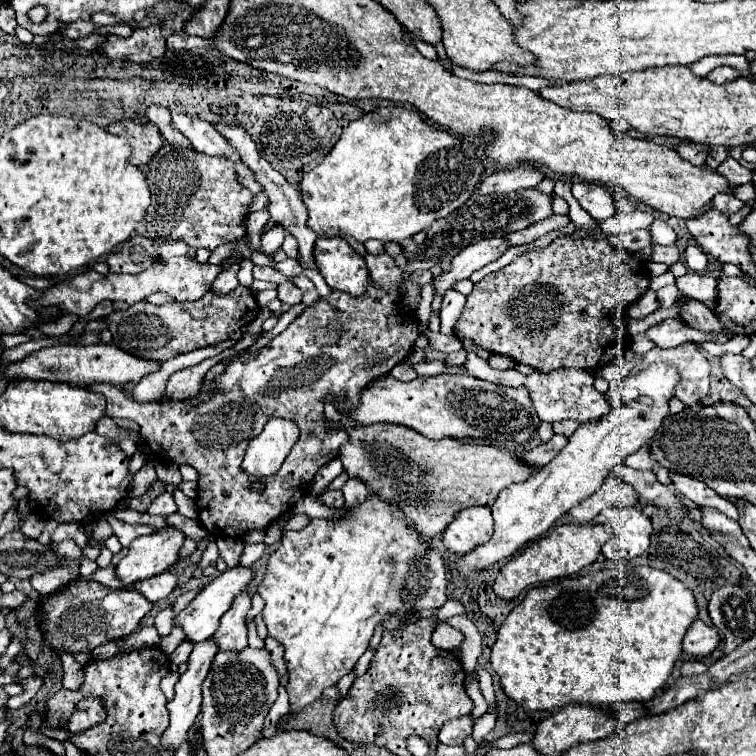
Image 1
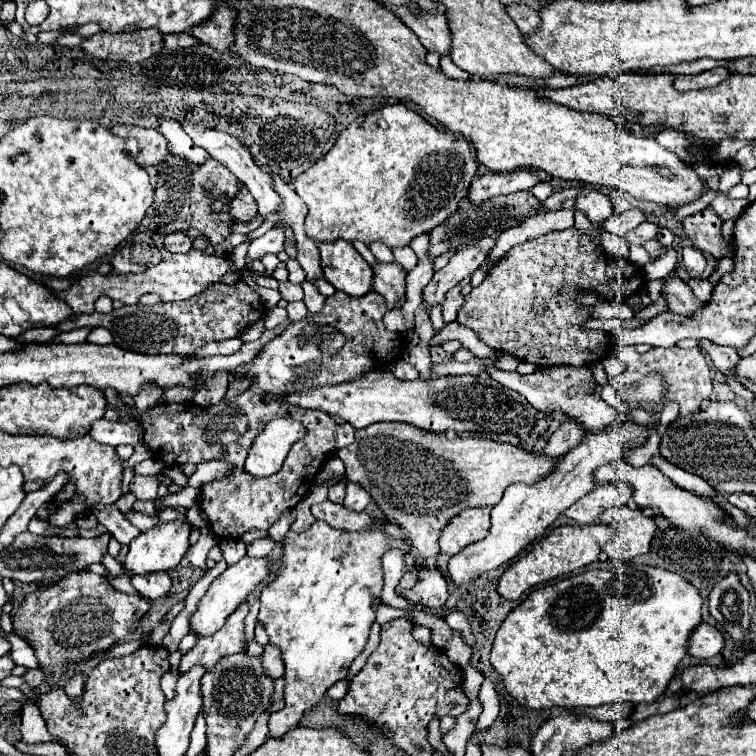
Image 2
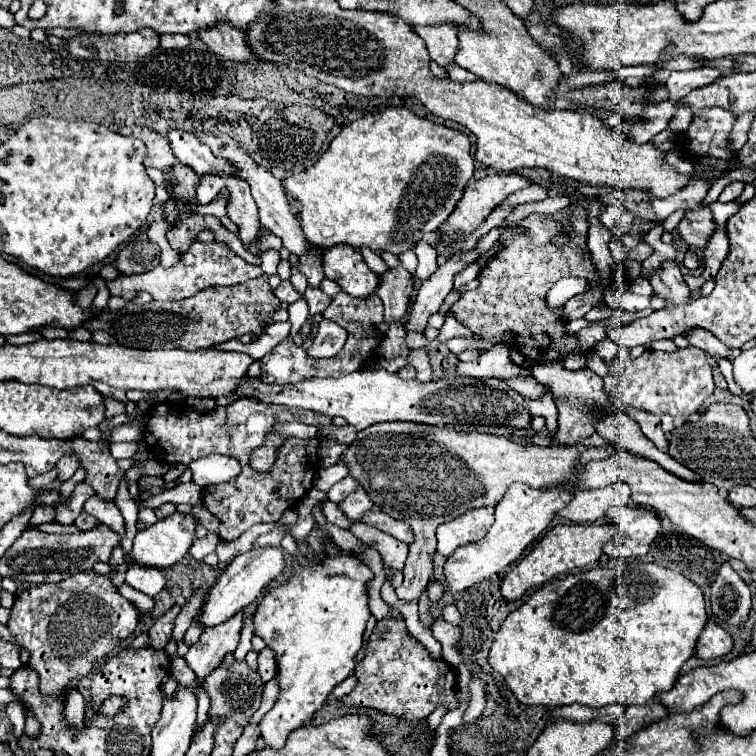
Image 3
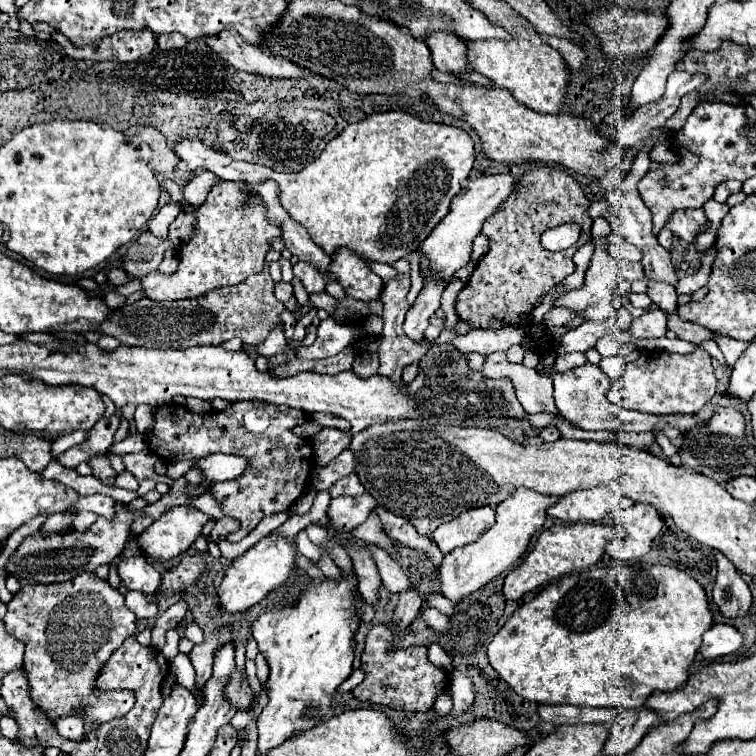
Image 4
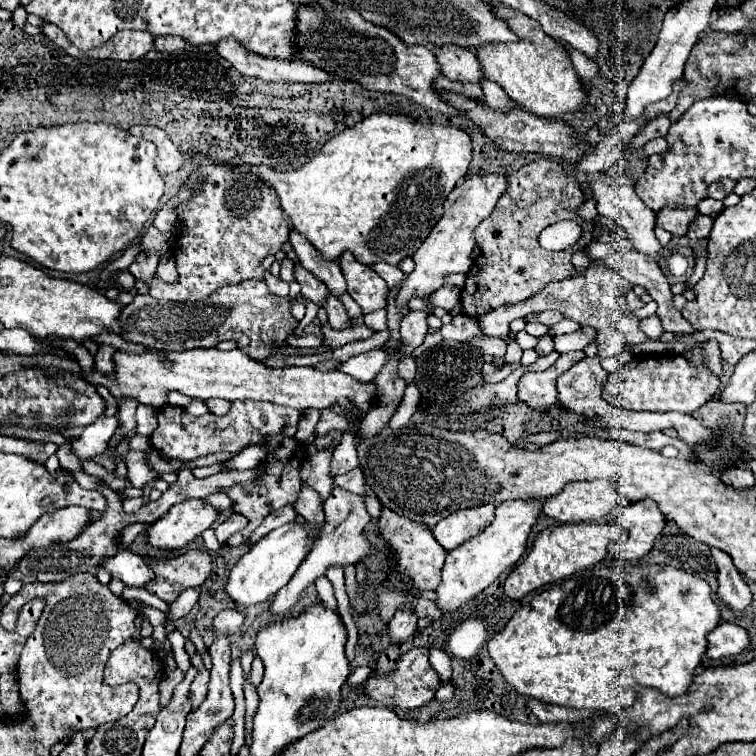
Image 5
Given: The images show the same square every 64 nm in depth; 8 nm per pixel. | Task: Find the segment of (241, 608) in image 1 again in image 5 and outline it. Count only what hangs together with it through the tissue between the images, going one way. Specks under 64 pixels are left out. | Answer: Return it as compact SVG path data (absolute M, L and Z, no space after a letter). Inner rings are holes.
M198 652L192 656L192 664L198 668L198 674L196 674L196 678L194 678L192 686L190 686L188 700L192 704L192 710L196 710L206 700L206 688L208 688L208 676L210 676L210 672L204 668L202 658L200 658Z

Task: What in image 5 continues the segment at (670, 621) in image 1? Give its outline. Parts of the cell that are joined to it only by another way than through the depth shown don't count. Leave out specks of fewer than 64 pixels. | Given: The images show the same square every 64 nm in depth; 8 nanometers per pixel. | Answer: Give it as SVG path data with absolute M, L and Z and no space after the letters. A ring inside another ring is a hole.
M660 564L622 570L592 568L542 590L488 642L488 652L506 682L524 696L578 710L620 712L620 708L632 706L638 686L656 688L668 698L680 696L694 680L694 670L700 666L704 654L716 660L736 656L748 646L750 634L746 628L732 622L720 624L720 610L712 600L706 580L680 568Z

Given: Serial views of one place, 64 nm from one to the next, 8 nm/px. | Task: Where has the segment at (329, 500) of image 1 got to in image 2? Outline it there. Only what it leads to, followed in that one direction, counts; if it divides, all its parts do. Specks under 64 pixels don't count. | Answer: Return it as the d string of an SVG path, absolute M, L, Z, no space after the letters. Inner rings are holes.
M340 480L340 482L336 482L330 490L328 490L328 500L330 502L342 502L344 500L344 496L346 496L346 480Z

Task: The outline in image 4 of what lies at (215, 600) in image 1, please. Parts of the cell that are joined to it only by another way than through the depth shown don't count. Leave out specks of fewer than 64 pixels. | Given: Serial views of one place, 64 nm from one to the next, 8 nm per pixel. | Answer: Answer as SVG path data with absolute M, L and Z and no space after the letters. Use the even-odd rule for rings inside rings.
M270 534L262 538L258 544L254 544L250 550L246 550L242 556L238 556L230 570L226 572L220 588L218 588L218 600L222 610L226 612L242 612L252 608L254 604L262 602L270 592L280 588L290 572L296 568L296 558L300 550L294 538L282 536L282 534Z

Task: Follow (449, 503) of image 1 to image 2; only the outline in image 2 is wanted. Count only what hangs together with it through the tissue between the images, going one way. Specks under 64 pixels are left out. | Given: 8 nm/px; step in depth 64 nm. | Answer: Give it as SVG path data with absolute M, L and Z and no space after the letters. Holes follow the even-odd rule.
M378 422L368 428L356 430L356 440L348 448L340 448L338 458L346 466L346 478L350 482L360 484L372 500L380 506L384 516L392 522L398 522L408 536L410 542L410 560L406 564L404 576L396 588L398 594L406 594L416 586L420 580L418 572L424 566L434 566L438 554L438 536L440 530L450 522L450 518L458 516L466 508L478 506L494 506L500 502L504 490L514 482L536 484L538 480L546 478L558 464L558 458L528 452L520 446L512 446L508 442L494 442L490 438L476 438L476 436L450 436L444 432L426 432L422 428L414 428L412 424L404 422Z

